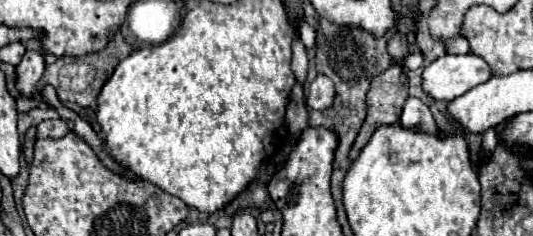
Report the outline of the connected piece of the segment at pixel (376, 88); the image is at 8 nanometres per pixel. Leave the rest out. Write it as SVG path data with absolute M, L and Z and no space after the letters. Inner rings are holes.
M391 65L387 71L373 77L367 91L367 119L349 151L349 159L355 161L363 145L371 139L373 131L381 125L393 125L399 121L407 95L407 77L403 65Z

